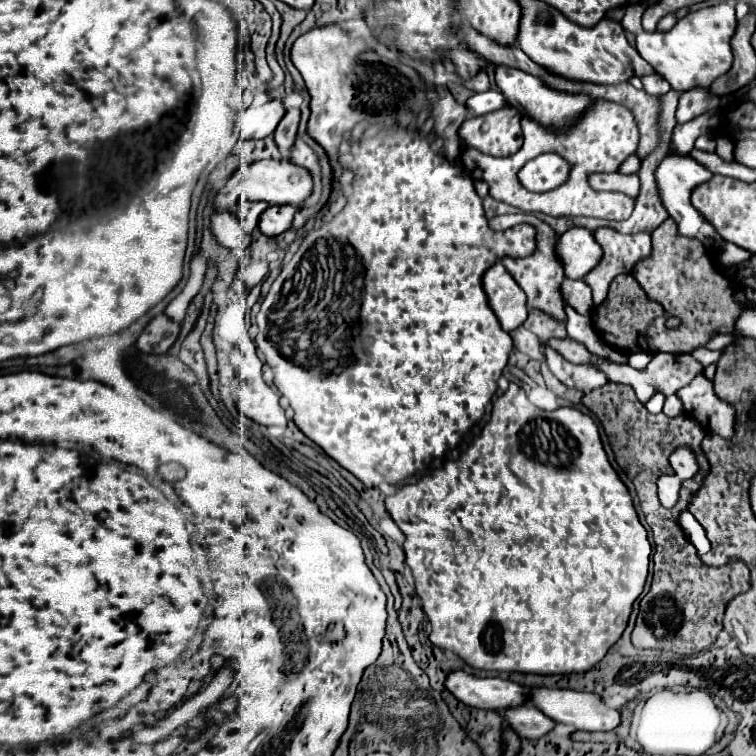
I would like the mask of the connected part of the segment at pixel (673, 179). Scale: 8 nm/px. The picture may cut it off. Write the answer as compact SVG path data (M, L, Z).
M665 156L663 162L657 168L657 184L661 188L661 196L663 196L663 206L667 208L669 216L677 222L679 226L679 234L687 236L687 238L695 238L699 240L707 250L719 250L723 240L719 236L719 232L715 230L715 226L691 204L689 196L691 196L691 188L707 182L709 178L713 178L713 172L707 170L703 164L699 164L695 158L691 156Z

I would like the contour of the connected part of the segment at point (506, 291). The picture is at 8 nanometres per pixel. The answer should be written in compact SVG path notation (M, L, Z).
M497 262L483 274L483 290L487 294L491 310L495 312L495 316L507 332L515 330L525 322L525 292L517 286L517 282L503 268L503 264Z

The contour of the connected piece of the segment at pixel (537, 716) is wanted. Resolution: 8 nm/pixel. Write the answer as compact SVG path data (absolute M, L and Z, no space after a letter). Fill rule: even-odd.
M535 704L509 708L505 710L505 716L521 738L541 738L555 728L555 722L545 716Z

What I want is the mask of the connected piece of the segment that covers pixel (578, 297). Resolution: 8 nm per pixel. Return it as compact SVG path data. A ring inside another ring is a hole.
M565 278L563 286L561 286L561 292L563 292L563 298L565 298L567 304L571 304L583 316L591 316L591 310L593 310L591 286L583 278L579 278L579 280Z

